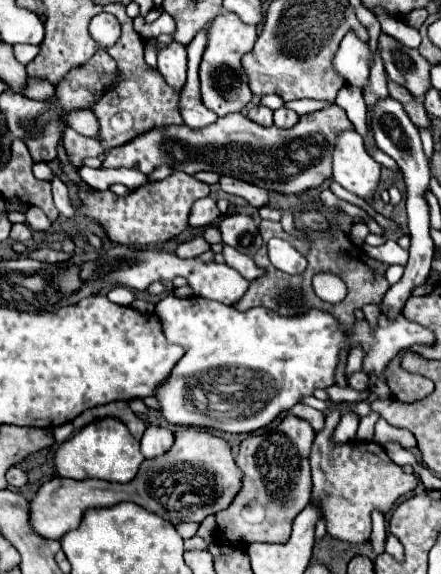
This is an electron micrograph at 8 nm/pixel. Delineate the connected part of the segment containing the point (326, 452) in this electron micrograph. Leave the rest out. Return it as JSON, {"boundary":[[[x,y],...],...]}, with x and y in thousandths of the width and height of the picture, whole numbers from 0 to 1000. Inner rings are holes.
{"boundary":[[[771,709],[744,716],[735,747],[717,754],[707,786],[703,786],[703,814],[707,814],[707,869],[730,883],[730,897],[739,904],[739,925],[776,943],[794,946],[825,946],[839,939],[844,887],[884,890],[889,880],[934,855],[948,845],[948,831],[939,824],[916,824],[889,800],[880,800],[866,775],[846,768],[785,772],[785,775],[753,775],[748,761],[757,744],[771,733]]]}

